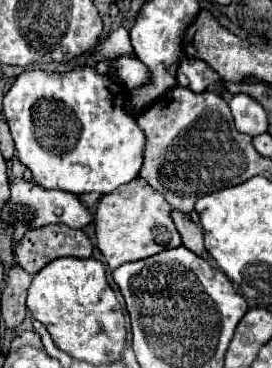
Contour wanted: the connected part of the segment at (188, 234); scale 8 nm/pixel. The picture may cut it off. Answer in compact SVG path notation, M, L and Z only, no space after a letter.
M171 210L171 218L183 238L183 246L189 248L191 252L195 254L201 254L203 258L207 258L209 254L205 254L205 246L203 246L203 232L201 232L201 226L193 224L189 214L185 212L179 212L179 210Z

